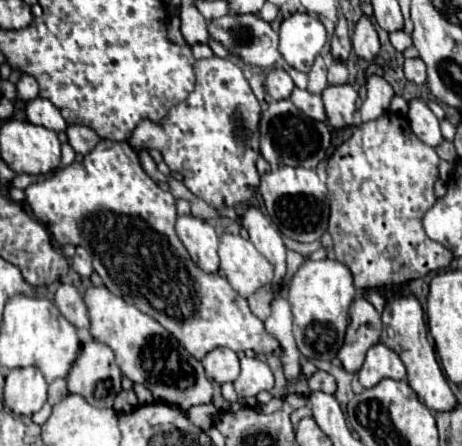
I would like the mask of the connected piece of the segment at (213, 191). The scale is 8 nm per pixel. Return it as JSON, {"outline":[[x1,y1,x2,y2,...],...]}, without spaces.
{"outline":[[211,56,205,60,195,60,195,90,187,96,187,100,175,104,171,112,159,122,141,120,135,126,135,132,129,136,131,148,135,152,141,150,159,150,169,170,175,170,183,176,183,184,199,198,203,198,213,208,223,206,245,206,249,204,255,188,261,182,261,176,255,168,259,158,259,120,261,120,261,104,255,98,249,82,245,80,241,68,229,58]]}

